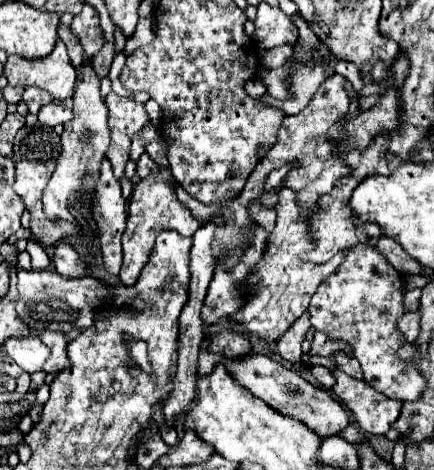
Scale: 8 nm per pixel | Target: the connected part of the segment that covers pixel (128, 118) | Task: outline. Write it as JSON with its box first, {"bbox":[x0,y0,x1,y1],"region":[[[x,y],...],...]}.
{"bbox":[106,92,148,178],"region":[[[114,92],[106,96],[108,104],[108,128],[112,132],[112,144],[108,148],[108,160],[112,162],[114,176],[122,178],[124,168],[130,154],[130,140],[132,136],[148,124],[148,114],[144,104],[134,102],[130,98],[122,98]]]}

